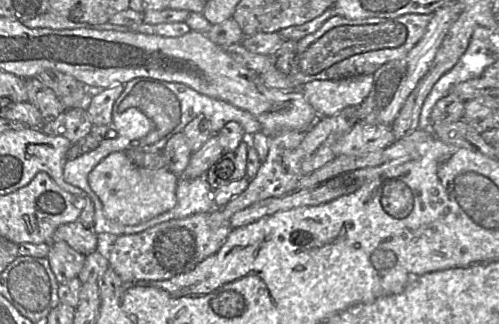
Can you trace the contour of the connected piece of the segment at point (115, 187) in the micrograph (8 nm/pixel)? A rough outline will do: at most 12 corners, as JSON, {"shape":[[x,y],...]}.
{"shape":[[113,152],[88,175],[107,219],[174,208],[178,177]]}

